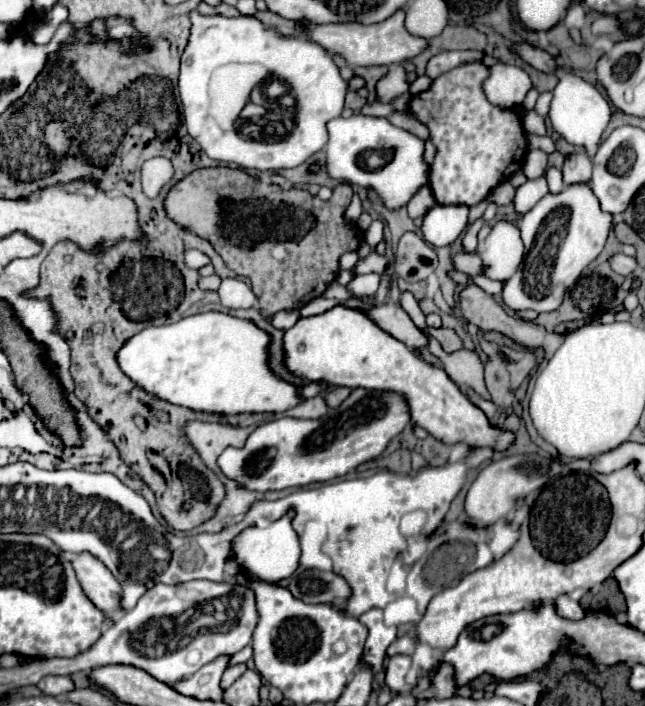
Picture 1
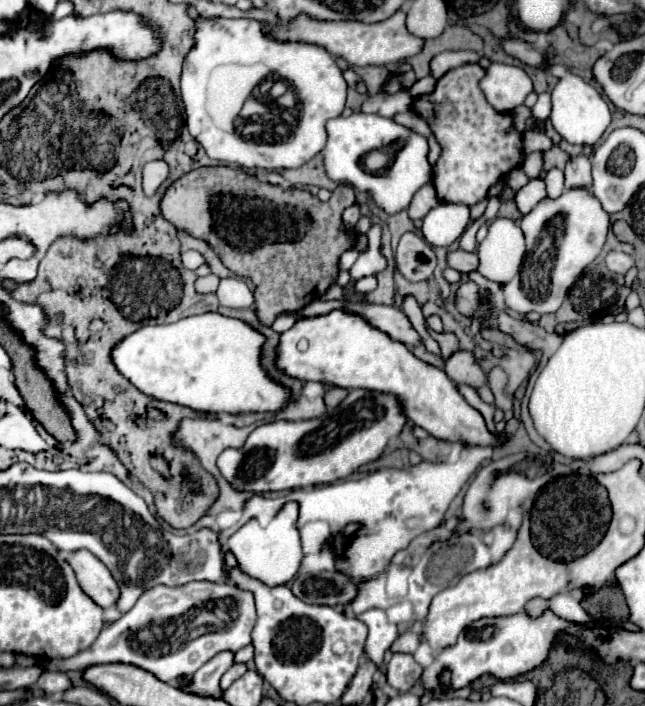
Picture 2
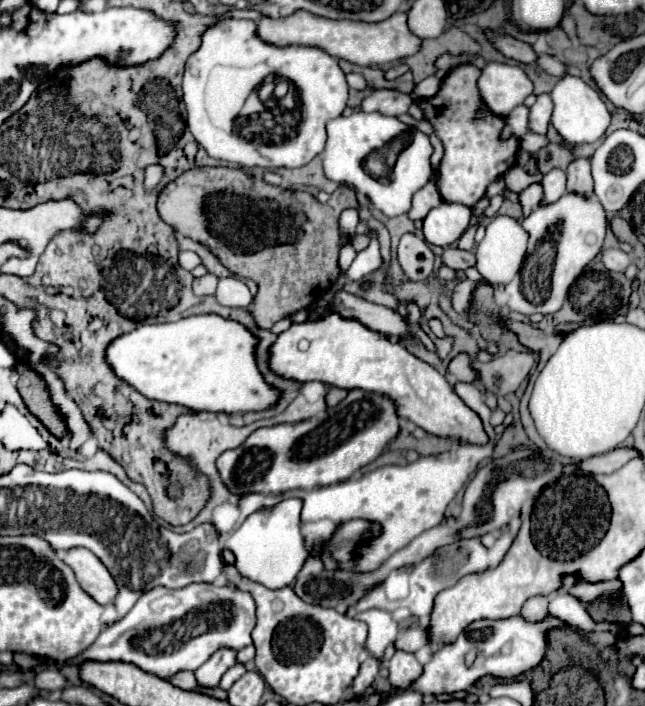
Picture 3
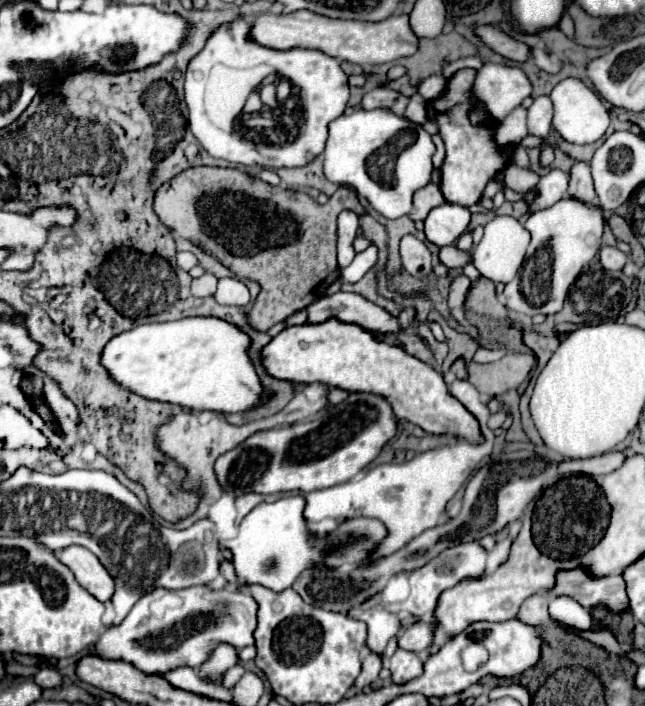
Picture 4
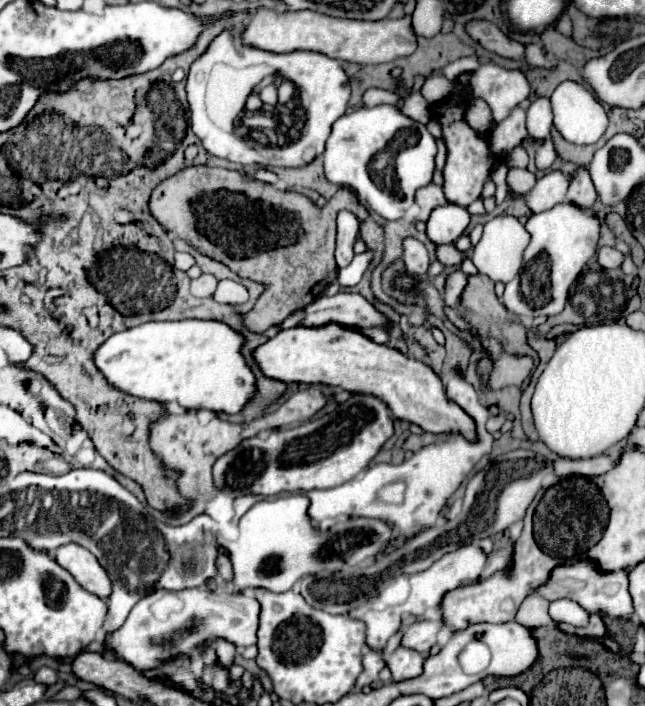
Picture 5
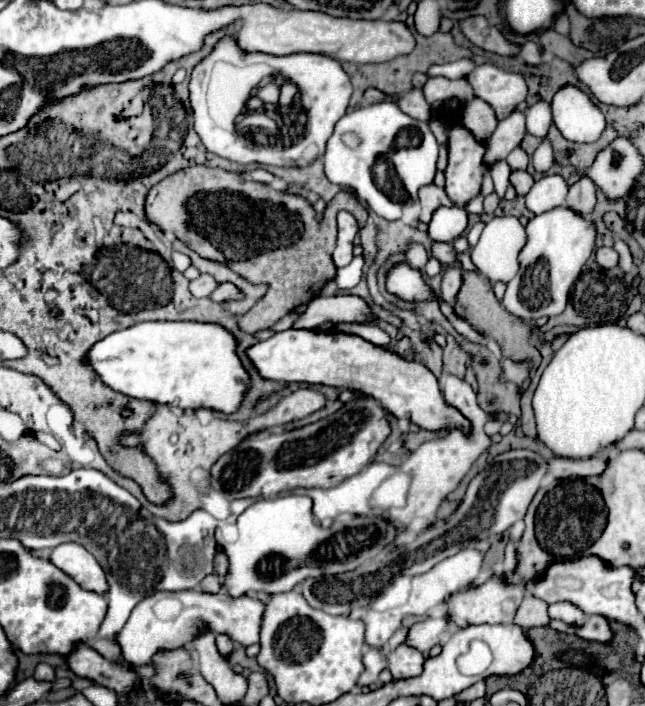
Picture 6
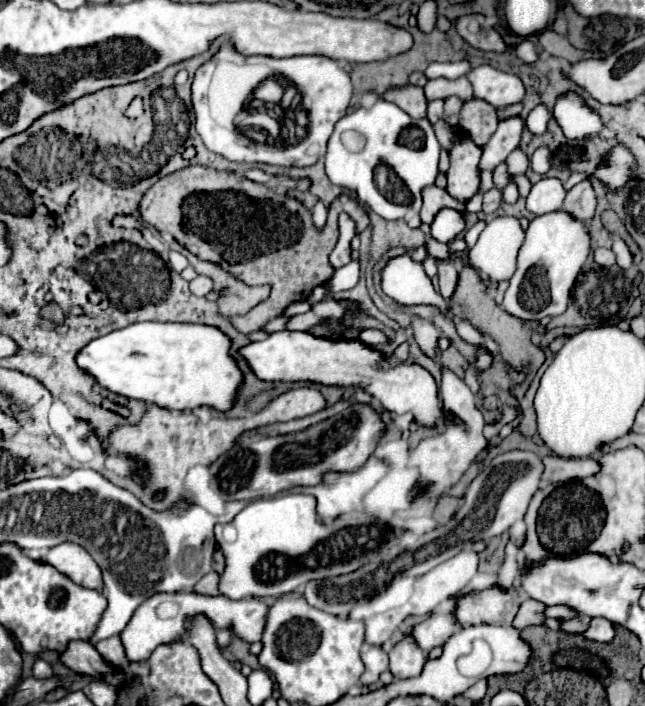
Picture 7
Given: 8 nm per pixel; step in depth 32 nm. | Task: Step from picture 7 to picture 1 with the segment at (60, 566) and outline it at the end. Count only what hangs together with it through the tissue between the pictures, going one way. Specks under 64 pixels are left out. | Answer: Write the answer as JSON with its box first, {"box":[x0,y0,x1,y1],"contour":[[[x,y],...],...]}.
{"box":[72,552,120,610],"contour":[[[80,552],[72,558],[72,566],[82,584],[84,594],[94,602],[94,606],[98,606],[100,610],[120,608],[120,584],[98,558],[88,552]]]}

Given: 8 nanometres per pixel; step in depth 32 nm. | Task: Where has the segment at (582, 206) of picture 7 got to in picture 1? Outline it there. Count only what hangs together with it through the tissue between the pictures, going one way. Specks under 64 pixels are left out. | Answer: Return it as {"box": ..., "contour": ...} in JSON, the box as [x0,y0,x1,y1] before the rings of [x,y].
{"box":[562,152,592,186],"contour":[[[586,152],[572,154],[572,156],[566,158],[562,172],[564,172],[564,184],[566,186],[570,186],[570,184],[588,184],[590,176],[592,176],[592,162],[586,156]]]}

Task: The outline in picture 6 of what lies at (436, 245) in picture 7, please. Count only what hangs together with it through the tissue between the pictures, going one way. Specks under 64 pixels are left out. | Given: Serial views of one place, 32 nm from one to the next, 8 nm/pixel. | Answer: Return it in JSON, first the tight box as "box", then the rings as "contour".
{"box":[432,242,456,264],"contour":[[[432,242],[432,256],[440,260],[442,264],[452,264],[456,262],[456,250],[452,244],[442,244],[442,242]]]}

